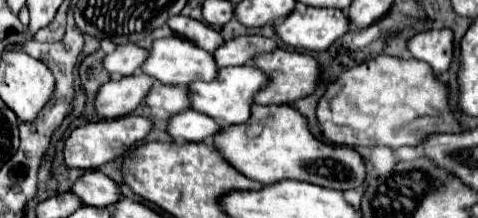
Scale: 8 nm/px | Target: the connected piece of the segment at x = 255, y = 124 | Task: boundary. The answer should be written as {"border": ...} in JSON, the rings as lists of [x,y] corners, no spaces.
{"border":[[[255,104],[251,118],[245,124],[225,126],[219,136],[213,136],[213,144],[221,150],[231,166],[261,184],[273,184],[279,180],[303,180],[345,192],[359,188],[365,180],[365,162],[355,148],[321,142],[311,134],[307,118],[287,104]]]}

